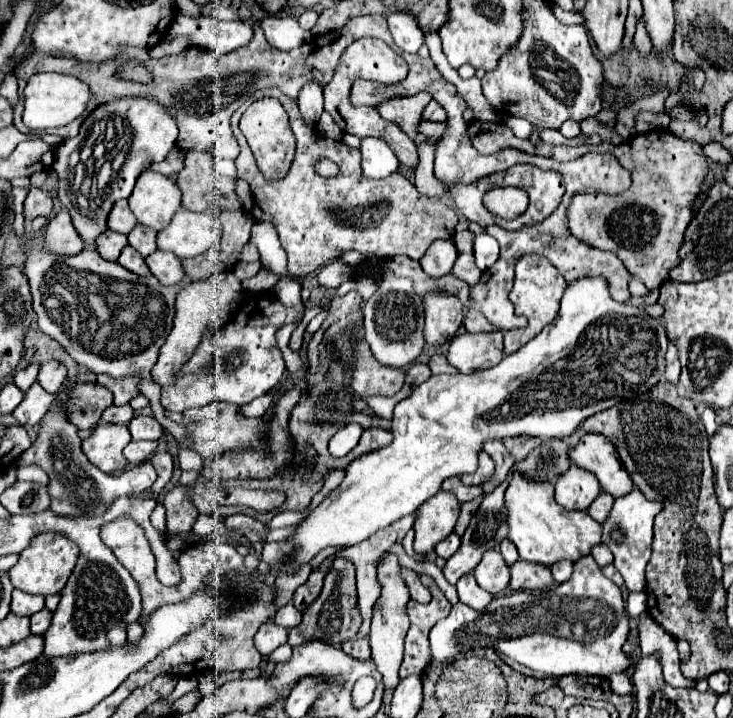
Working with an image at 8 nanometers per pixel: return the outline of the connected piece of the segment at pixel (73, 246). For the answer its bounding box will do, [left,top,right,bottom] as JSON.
[44,209,84,255]

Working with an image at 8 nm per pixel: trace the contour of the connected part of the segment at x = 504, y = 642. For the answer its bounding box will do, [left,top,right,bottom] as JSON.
[430,557,632,677]

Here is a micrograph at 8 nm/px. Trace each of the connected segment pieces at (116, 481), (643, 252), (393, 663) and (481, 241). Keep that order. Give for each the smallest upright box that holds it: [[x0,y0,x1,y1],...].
[[20,377,156,517],[468,121,708,289],[370,553,410,689],[474,233,498,269]]

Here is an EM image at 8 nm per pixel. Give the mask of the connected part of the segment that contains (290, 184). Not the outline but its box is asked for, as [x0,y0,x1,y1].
[236,89,458,277]

